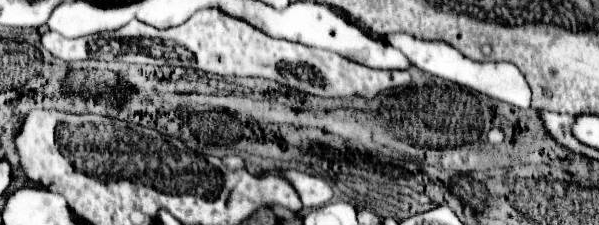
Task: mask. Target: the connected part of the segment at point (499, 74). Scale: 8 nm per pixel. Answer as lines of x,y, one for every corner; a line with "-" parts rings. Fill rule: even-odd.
388,34
386,40
394,48
402,50
406,54
406,58
422,72
428,72
442,80
456,82
464,88
486,94
494,100
502,100
512,106
518,106
518,108
530,108
530,86
528,86
526,78
522,76
522,72
510,62
474,62
470,58
464,58
456,48
452,48
446,42
426,42
426,40
418,40
414,36
410,36
410,34

